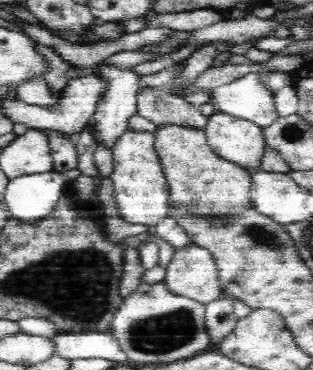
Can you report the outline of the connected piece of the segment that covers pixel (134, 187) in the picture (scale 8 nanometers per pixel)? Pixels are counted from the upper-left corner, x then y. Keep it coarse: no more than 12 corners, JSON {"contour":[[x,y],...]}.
{"contour":[[128,129],[113,148],[113,197],[127,223],[169,216],[155,135]]}

